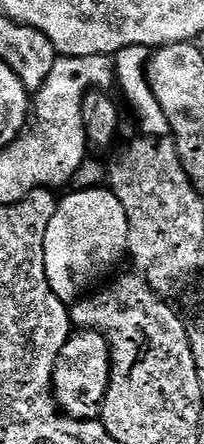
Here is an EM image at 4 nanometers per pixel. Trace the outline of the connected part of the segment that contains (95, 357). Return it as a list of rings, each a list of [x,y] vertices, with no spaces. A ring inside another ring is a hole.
[[[90,330],[72,331],[55,359],[53,388],[56,401],[66,415],[80,420],[96,419],[111,388],[111,346],[107,337]]]

